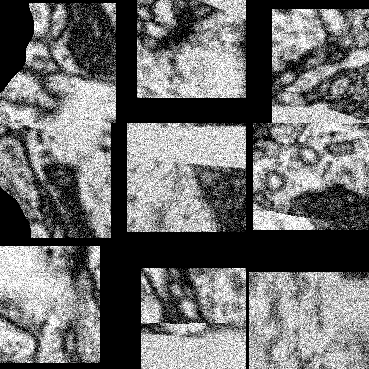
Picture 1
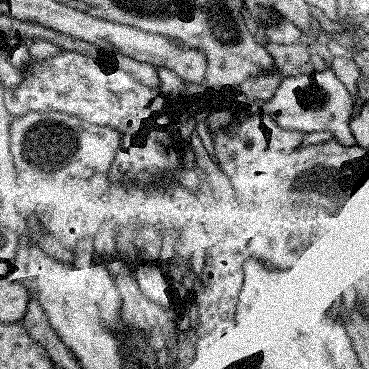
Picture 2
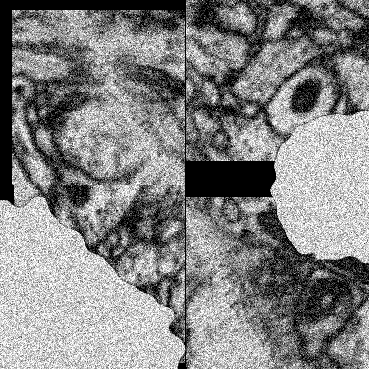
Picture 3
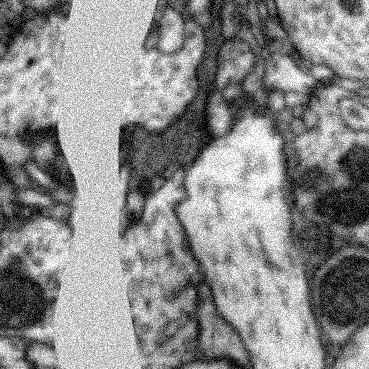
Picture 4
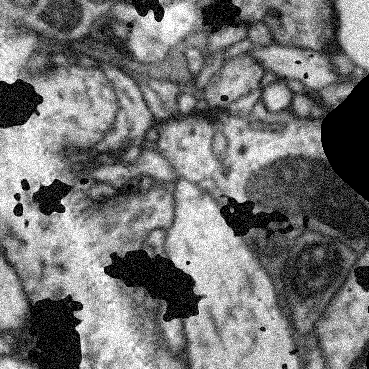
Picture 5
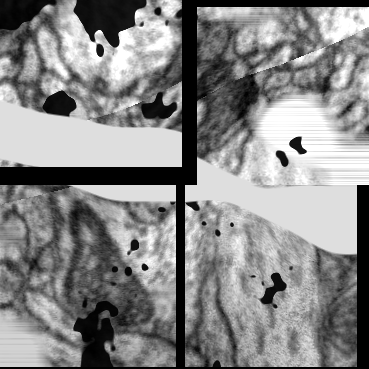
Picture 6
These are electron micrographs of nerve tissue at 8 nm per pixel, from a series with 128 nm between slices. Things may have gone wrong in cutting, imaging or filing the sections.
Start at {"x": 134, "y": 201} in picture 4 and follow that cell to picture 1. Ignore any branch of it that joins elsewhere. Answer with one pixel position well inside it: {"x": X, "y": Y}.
{"x": 153, "y": 31}

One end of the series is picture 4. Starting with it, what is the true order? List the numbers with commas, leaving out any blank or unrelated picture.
4, 6, 1, 5, 3, 2

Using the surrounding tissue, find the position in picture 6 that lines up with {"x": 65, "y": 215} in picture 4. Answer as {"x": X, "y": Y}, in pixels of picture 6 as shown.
{"x": 138, "y": 218}

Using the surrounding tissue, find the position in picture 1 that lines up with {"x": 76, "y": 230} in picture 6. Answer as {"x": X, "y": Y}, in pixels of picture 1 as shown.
{"x": 62, "y": 206}

